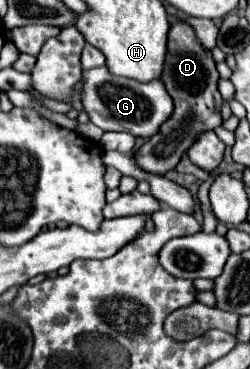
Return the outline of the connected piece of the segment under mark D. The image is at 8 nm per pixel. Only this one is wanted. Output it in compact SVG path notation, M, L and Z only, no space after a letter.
M172 19L168 31L168 53L162 71L162 83L166 85L170 97L174 99L174 113L172 117L160 127L162 137L150 137L136 153L134 161L140 169L156 175L164 175L166 171L174 169L186 149L196 141L202 131L216 129L222 125L222 97L218 91L218 71L212 59L212 53L196 39L194 29L182 21Z

